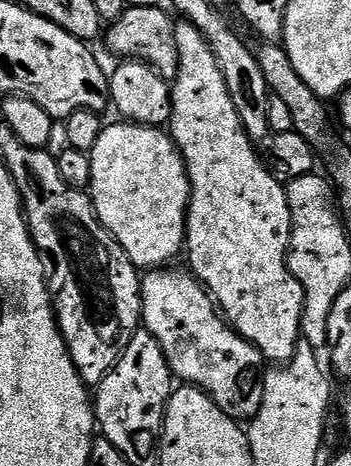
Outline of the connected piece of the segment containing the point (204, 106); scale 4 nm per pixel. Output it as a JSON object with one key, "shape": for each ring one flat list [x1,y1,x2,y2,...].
{"shape":[[179,21,175,24,175,36,177,37,177,53,179,54,179,71,173,80,171,88,171,122,169,134,179,146,179,152,183,155,183,161,187,165,187,176,191,182,191,203,187,206,187,230,185,232,185,259,189,264,189,270,204,287,207,288,212,299,215,300,222,316,235,328,235,332,250,341,261,354,264,360,275,365,289,362,294,355,295,349,301,342,299,322,303,316,303,287,293,277,293,273,287,267,287,252,291,245,291,210,287,200,287,188,272,172,268,164,259,160,256,144,252,143,242,125,242,119,230,100,229,89,226,88,225,77,218,65,217,57,205,37,192,23]]}

